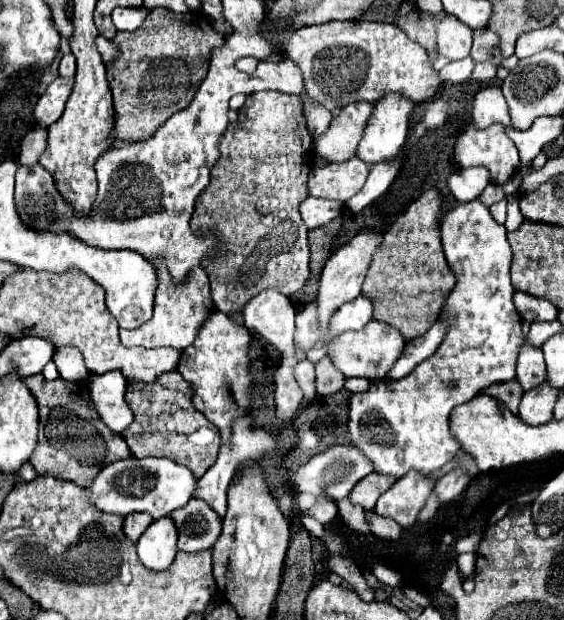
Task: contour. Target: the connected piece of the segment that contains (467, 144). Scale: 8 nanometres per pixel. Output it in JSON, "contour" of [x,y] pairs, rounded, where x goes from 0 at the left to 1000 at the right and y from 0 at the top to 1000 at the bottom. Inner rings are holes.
{"contour":[[[871,200],[860,210],[846,210],[832,203],[810,226],[807,232],[807,258],[814,261],[817,271],[835,271],[835,268],[860,268],[871,277],[871,294],[874,297],[895,297],[913,277],[920,265],[920,245],[906,223],[899,219],[892,200]]]}

